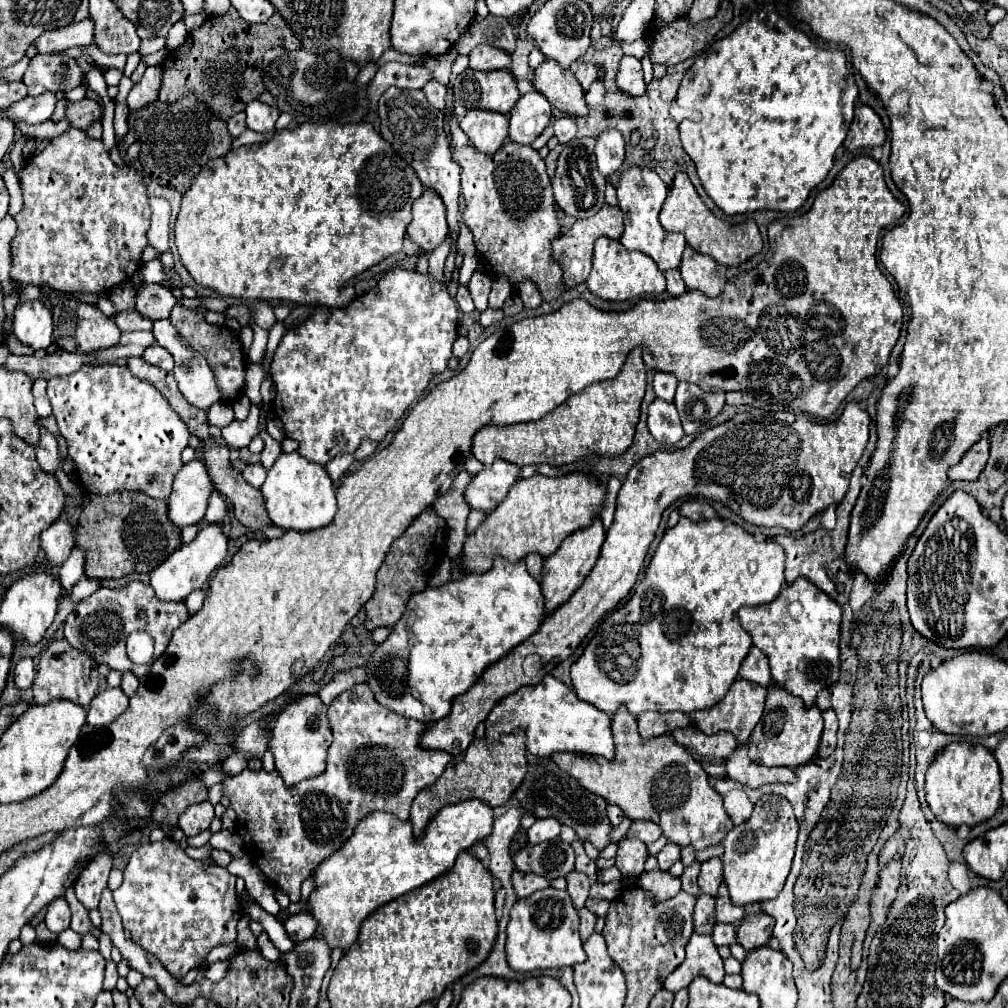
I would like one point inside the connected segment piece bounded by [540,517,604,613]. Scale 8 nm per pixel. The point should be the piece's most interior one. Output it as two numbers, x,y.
563,573

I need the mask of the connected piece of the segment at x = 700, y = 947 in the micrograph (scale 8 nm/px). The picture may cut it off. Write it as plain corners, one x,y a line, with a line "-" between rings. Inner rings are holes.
694,933
686,945
686,959
664,981
664,989
676,993
690,985
690,981
702,975
712,983
722,983
724,965
710,935

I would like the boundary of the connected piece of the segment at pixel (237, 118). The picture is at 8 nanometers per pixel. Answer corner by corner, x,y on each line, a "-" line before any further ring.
236,113
230,121
228,121
228,133
232,137
238,137
242,131
246,129
246,123
244,123
244,115
242,113

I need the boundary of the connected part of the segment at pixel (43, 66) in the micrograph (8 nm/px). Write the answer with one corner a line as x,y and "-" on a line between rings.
38,53
30,59
22,81
28,87
28,95
40,95
44,91
70,91
84,81
84,75
80,75
80,67
72,57

